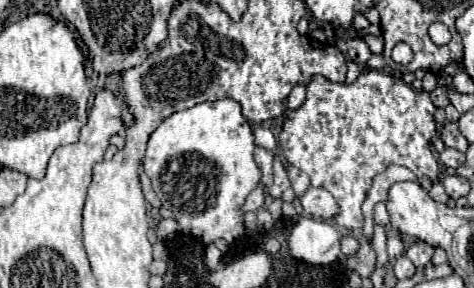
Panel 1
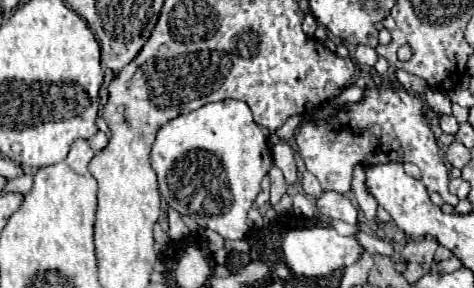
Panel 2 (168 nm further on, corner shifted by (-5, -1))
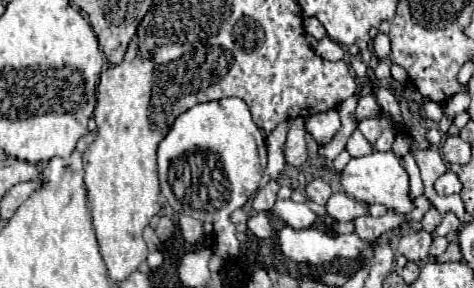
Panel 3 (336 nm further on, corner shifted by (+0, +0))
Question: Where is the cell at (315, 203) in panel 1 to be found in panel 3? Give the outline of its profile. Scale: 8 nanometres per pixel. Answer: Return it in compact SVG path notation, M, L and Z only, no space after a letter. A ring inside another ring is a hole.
M335 192L335 194L331 194L331 198L329 198L327 204L325 204L325 210L327 210L327 214L333 216L337 222L355 220L355 218L367 214L367 208L365 208L359 200L347 196L345 192Z

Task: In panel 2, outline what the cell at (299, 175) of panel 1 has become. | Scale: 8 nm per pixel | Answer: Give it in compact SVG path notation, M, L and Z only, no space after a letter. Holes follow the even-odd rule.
M304 173L304 179L302 179L302 187L304 187L304 191L306 191L306 195L310 195L310 197L314 197L314 199L318 199L322 193L324 193L324 189L320 187L320 183L318 183L318 179L312 175L312 173Z

